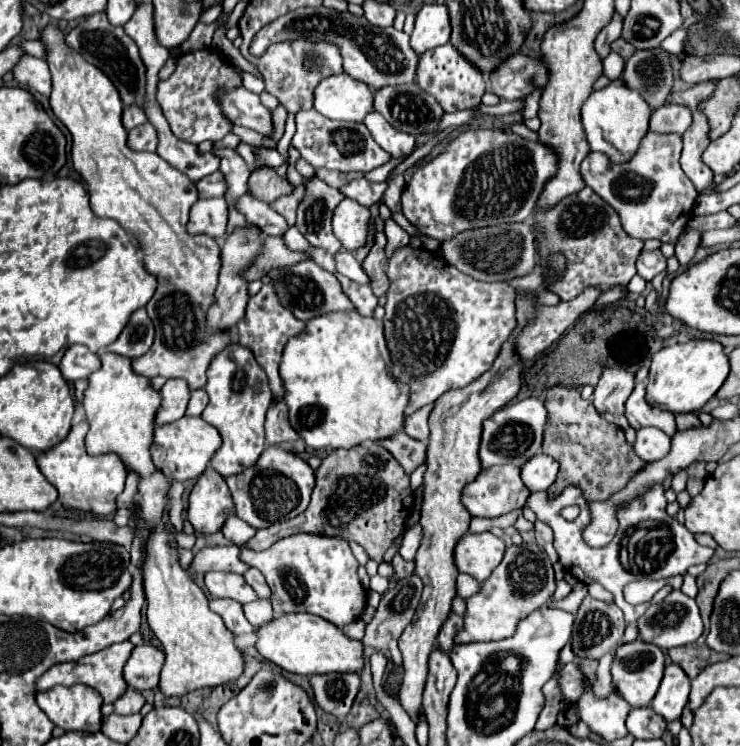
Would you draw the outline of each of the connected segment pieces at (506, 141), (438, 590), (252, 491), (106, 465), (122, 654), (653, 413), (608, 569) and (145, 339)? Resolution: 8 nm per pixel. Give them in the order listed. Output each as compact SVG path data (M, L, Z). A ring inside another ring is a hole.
M468 129L446 143L446 147L434 159L414 171L402 193L402 213L420 235L432 237L440 245L442 241L450 241L450 237L456 237L466 229L526 221L536 209L536 201L544 189L544 183L556 175L558 161L560 157L556 151L540 141L528 141L498 129Z
M518 291L516 299L516 317L518 327L502 347L494 365L478 377L474 383L444 393L436 403L434 411L430 413L430 443L428 443L428 459L426 459L426 475L424 475L424 505L420 515L420 525L424 529L422 547L416 553L416 573L424 581L424 593L420 607L412 619L412 623L404 629L398 639L398 647L404 657L404 679L400 689L400 703L404 711L410 715L412 721L418 721L422 711L422 689L426 683L428 673L428 657L436 647L436 637L444 621L452 611L452 599L456 597L456 577L458 569L454 563L454 547L458 539L468 531L470 513L462 505L462 489L474 481L476 473L480 471L478 461L478 445L482 435L482 423L492 413L508 405L520 391L522 379L522 361L514 353L514 339L526 325L530 317L534 317L534 297L526 291Z
M268 447L250 469L226 477L226 485L236 503L236 515L250 527L264 529L268 525L288 521L308 507L310 493L314 489L314 469L290 451Z
M88 421L72 425L68 437L48 451L36 453L36 463L44 477L58 489L60 501L66 507L90 511L96 515L112 515L116 511L116 497L124 489L126 467L118 455L104 453L100 457L90 457L84 447L84 437L88 433Z
M130 641L118 643L118 645L110 645L98 653L86 655L78 661L70 661L70 663L58 663L54 667L50 667L42 677L38 677L34 691L46 691L52 689L54 685L76 685L76 683L84 683L88 687L92 687L94 691L100 693L100 697L104 699L104 703L114 703L124 691L126 691L126 681L122 681L122 669L130 657L130 651L134 649L134 645Z
M636 383L632 395L628 397L628 401L626 401L626 419L634 429L650 425L650 427L662 429L670 437L676 433L674 413L646 403L646 383Z
M650 485L642 495L634 497L628 505L618 509L618 533L614 535L614 541L610 541L610 545L606 545L604 549L594 549L586 545L582 537L584 527L590 523L590 507L578 487L566 487L562 489L562 493L558 493L558 497L550 497L548 491L532 493L528 497L528 507L538 515L540 521L548 523L554 529L554 547L560 555L564 569L586 585L598 581L604 589L608 589L614 595L614 601L622 609L628 623L634 623L650 605L660 603L672 589L664 585L652 597L652 601L642 605L630 605L622 595L626 583L682 575L690 565L708 563L714 555L714 549L698 545L694 541L694 535L682 523L678 523L674 517L666 513L666 497L662 485ZM568 505L576 505L580 509L580 515L574 521L566 521L564 517L558 515L560 509Z
M142 307L132 313L130 321L126 323L126 327L118 335L118 339L114 343L110 343L106 347L106 351L132 359L132 357L144 355L152 347L152 341L154 341L154 325L152 325L146 309Z

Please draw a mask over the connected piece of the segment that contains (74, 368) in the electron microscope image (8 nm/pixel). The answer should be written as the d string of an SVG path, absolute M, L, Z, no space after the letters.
M72 345L66 349L58 367L68 381L78 381L88 379L88 375L100 367L100 359L84 345Z

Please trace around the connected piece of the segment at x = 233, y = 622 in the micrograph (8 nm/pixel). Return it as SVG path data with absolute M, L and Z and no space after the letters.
M210 599L210 609L224 619L226 627L234 635L242 635L242 633L254 631L254 627L246 621L244 611L242 611L242 605L238 601L230 601L230 599Z

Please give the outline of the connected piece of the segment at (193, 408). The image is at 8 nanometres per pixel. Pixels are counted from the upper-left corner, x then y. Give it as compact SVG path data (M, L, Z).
M196 389L196 391L192 391L192 399L190 399L190 403L188 403L186 415L196 417L196 415L200 415L200 413L204 411L206 405L208 405L208 395L206 395L206 391L204 391L204 389Z

